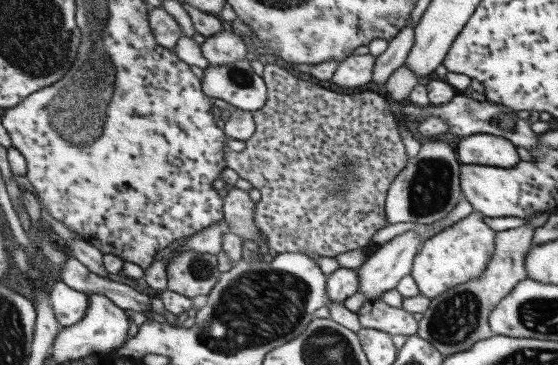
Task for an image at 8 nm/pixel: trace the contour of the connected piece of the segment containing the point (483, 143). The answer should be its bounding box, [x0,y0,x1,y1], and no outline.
[455,134,520,168]

